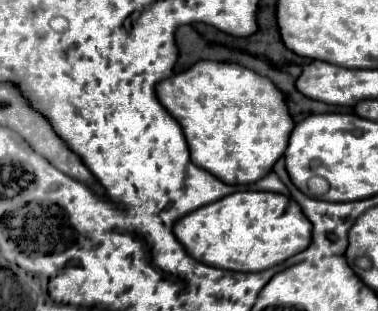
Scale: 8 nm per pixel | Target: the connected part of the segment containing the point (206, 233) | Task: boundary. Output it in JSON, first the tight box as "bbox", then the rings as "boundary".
{"bbox":[173,192,311,272],"boundary":[[[233,192],[185,214],[173,234],[195,260],[235,272],[261,272],[303,252],[311,244],[311,224],[293,198],[277,192]]]}

